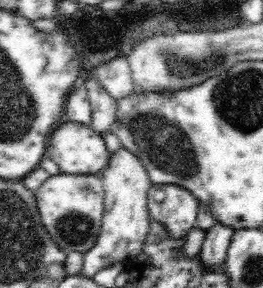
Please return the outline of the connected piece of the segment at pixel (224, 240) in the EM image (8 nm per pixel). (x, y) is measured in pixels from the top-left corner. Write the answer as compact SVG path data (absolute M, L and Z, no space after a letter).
M217 220L207 231L200 249L201 258L205 266L213 267L223 264L227 257L227 249L231 245L231 239L235 235L235 229L223 225Z

